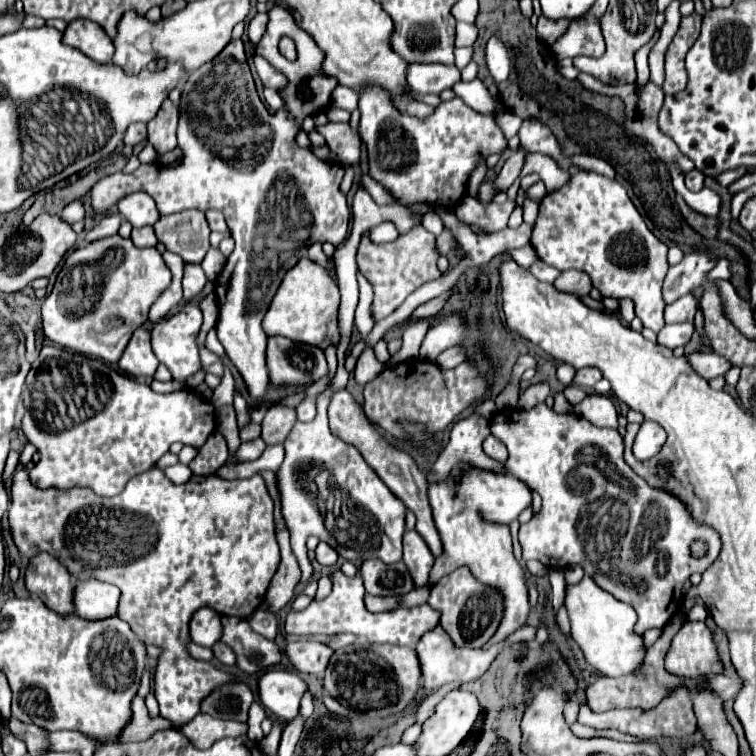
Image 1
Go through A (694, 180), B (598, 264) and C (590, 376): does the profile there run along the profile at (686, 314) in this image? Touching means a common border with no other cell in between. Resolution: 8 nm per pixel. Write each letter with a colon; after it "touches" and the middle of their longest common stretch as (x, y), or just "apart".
A: apart
B: touches (663, 314)
C: apart

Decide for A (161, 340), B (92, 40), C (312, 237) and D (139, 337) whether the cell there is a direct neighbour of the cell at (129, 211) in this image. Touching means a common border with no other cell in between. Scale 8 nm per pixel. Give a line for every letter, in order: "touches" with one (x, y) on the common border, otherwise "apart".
A: apart
B: apart
C: touches (144, 192)
D: apart

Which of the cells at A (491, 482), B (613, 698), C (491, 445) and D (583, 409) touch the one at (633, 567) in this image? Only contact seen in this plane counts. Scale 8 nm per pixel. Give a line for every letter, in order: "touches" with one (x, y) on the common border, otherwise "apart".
A: touches (525, 483)
B: touches (671, 619)
C: touches (503, 443)
D: touches (592, 422)

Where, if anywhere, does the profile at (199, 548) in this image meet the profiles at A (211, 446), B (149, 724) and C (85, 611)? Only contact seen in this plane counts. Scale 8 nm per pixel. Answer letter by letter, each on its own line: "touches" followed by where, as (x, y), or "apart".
A: touches (204, 475)
B: touches (166, 720)
C: touches (107, 583)

